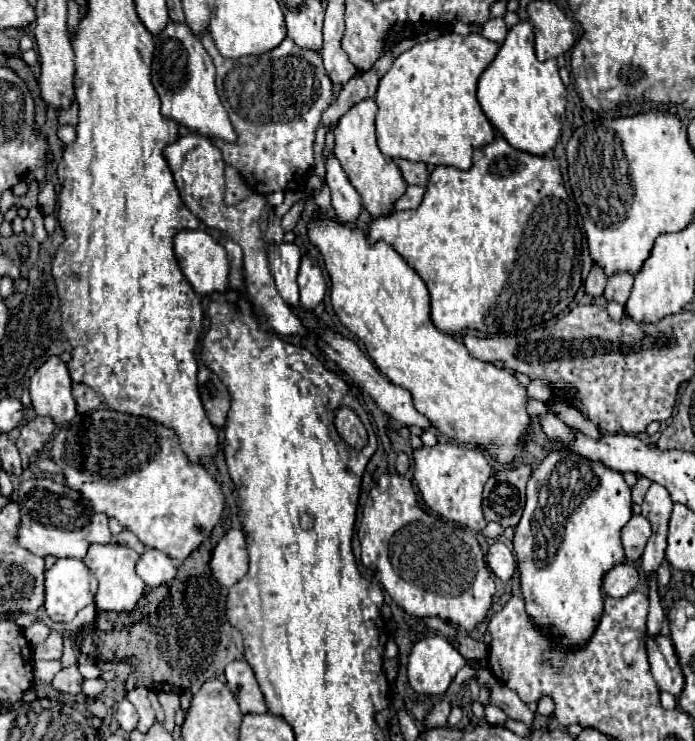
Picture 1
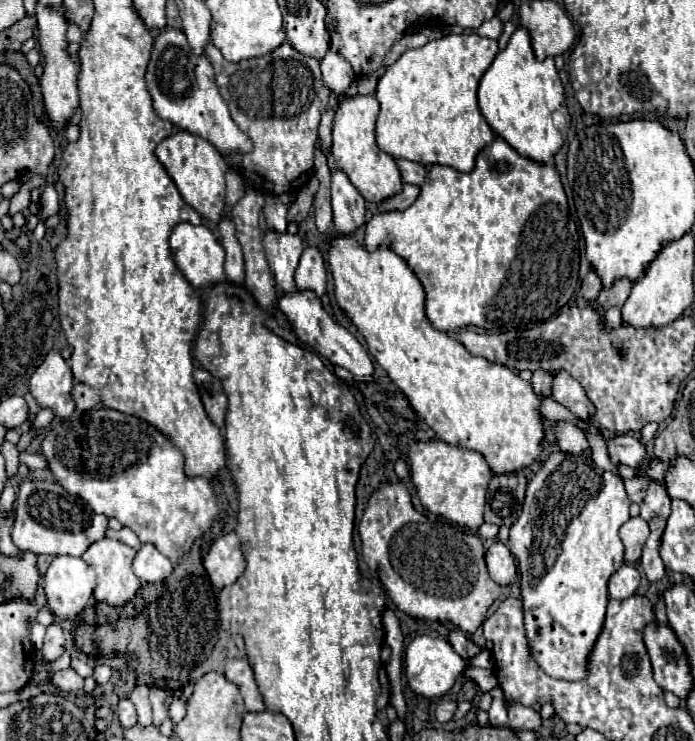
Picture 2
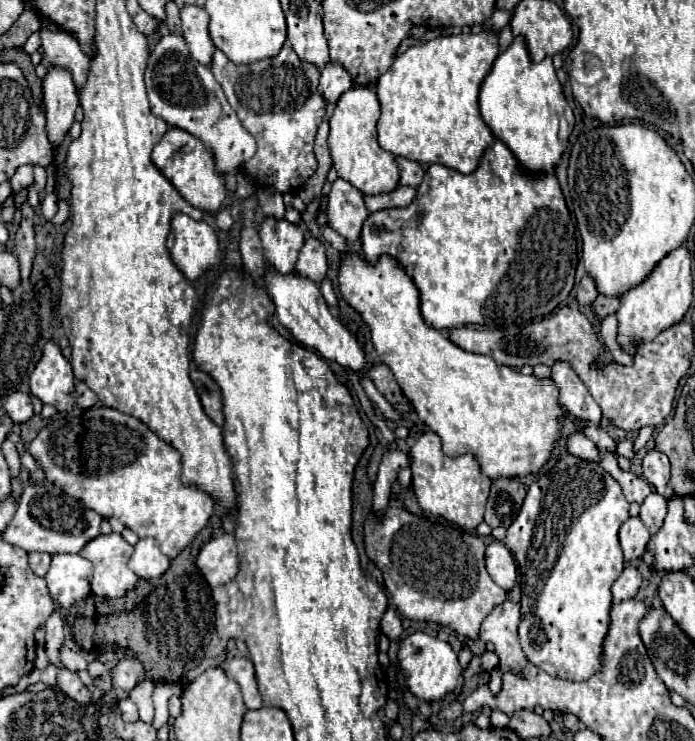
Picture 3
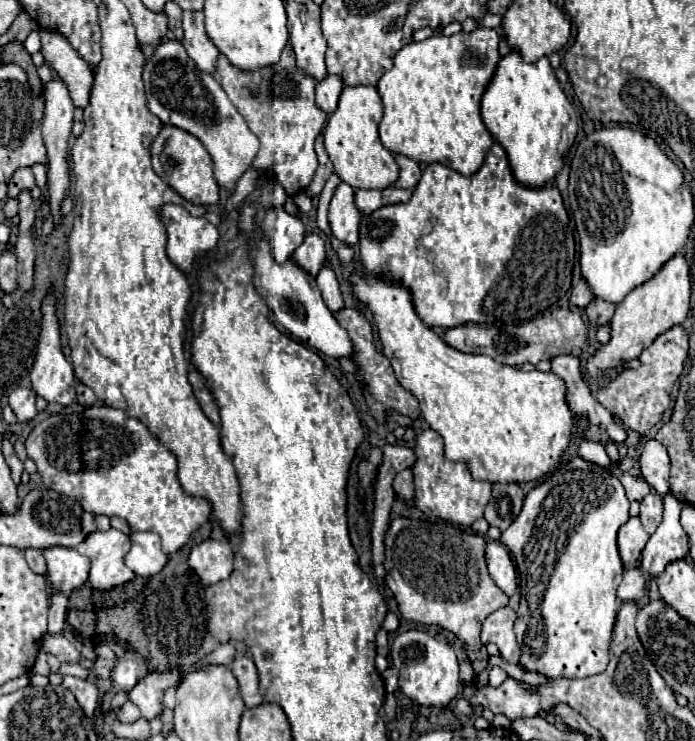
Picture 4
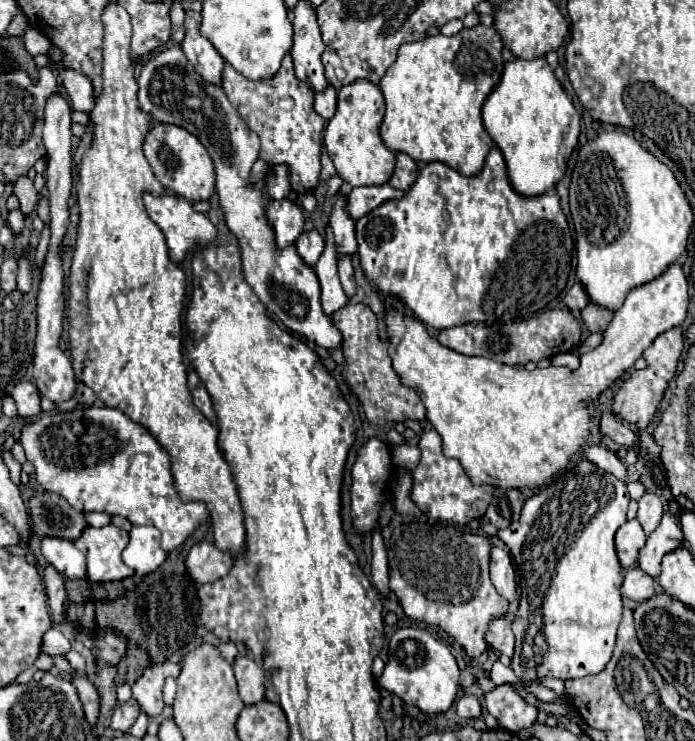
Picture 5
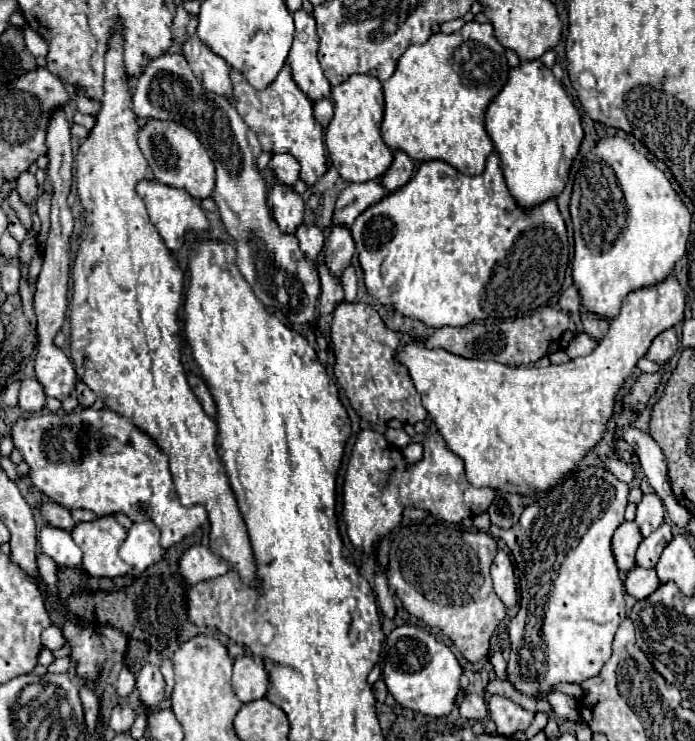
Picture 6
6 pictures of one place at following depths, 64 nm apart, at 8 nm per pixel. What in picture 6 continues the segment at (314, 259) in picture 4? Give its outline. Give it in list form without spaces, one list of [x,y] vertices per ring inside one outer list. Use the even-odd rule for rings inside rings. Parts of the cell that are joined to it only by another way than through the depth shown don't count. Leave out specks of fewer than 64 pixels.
[[[300,224],[296,228],[296,238],[300,242],[300,248],[314,260],[318,256],[318,252],[324,248],[324,236],[322,236],[322,230],[314,224]]]

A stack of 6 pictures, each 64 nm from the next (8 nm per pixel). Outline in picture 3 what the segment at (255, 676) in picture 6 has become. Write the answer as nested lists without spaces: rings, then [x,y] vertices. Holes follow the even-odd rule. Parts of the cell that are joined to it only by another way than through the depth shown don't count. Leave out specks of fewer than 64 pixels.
[[[236,656],[236,658],[228,660],[226,674],[240,684],[246,708],[250,708],[250,710],[262,708],[262,698],[260,698],[260,692],[256,686],[256,676],[254,676],[254,664],[250,658]]]

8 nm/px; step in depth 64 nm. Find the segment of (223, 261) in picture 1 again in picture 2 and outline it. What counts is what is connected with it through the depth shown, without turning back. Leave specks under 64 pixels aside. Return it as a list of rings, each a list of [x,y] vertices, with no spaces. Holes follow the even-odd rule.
[[[190,222],[176,224],[170,234],[170,250],[176,266],[182,270],[182,274],[188,278],[192,286],[200,288],[224,280],[224,248],[218,244],[216,236],[204,224],[200,226],[192,226]]]

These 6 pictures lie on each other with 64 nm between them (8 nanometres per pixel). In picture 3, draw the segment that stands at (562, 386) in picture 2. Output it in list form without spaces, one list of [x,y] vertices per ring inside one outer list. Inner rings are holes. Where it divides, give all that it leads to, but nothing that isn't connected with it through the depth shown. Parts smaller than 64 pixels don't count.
[[[558,360],[552,366],[552,376],[550,378],[556,382],[556,386],[560,390],[560,402],[566,408],[566,412],[570,412],[572,416],[576,416],[580,420],[600,424],[600,420],[602,420],[600,406],[594,402],[588,388],[576,376],[574,368],[568,362]]]

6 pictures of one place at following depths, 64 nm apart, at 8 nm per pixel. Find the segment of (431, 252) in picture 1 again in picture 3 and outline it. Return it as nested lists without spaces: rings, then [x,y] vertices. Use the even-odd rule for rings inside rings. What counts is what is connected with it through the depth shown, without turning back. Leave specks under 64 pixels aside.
[[[496,140],[482,156],[480,166],[472,174],[460,174],[448,166],[442,164],[430,164],[430,168],[424,174],[422,184],[416,190],[416,196],[410,206],[406,208],[386,208],[372,212],[362,226],[362,254],[368,264],[376,264],[376,260],[382,254],[392,256],[404,272],[414,280],[418,292],[420,292],[420,314],[424,322],[436,330],[452,330],[458,326],[466,324],[482,324],[482,326],[494,326],[494,328],[504,328],[504,326],[526,326],[534,318],[542,318],[550,314],[562,300],[568,298],[572,286],[574,286],[574,272],[578,264],[578,252],[576,252],[576,230],[570,218],[570,212],[566,208],[564,194],[560,190],[560,184],[554,174],[538,174],[538,176],[528,176],[522,172],[520,164],[516,162],[514,154],[508,150],[508,146],[500,140]]]

